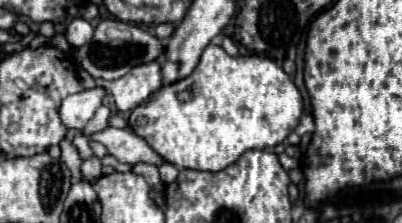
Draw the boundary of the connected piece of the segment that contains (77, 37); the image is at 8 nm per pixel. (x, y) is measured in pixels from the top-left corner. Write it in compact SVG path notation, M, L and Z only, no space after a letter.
M75 17L75 19L71 19L71 23L65 29L65 39L69 41L69 45L81 47L87 41L91 41L91 33L93 33L91 23L81 19L81 17Z

